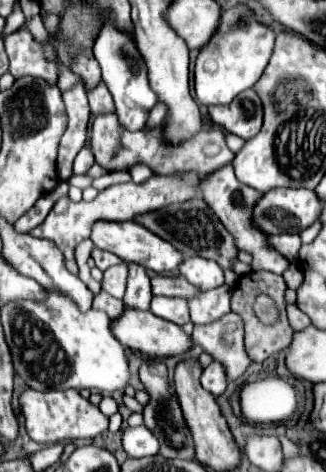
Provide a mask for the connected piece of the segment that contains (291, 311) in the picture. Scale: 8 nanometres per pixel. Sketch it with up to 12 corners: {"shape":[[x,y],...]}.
{"shape":[[288,305],[288,321],[294,331],[306,329],[310,319],[296,307]]}

